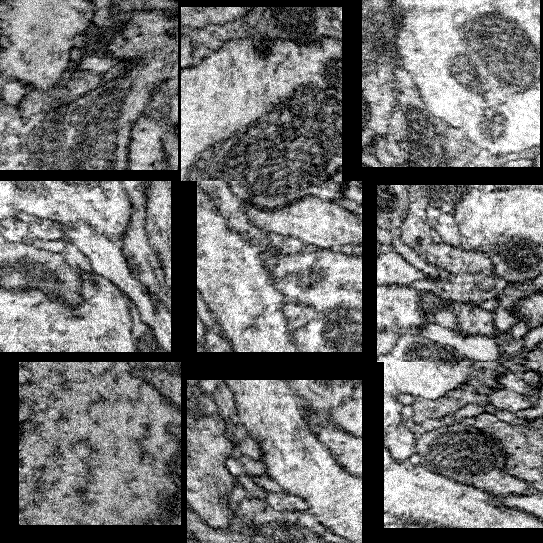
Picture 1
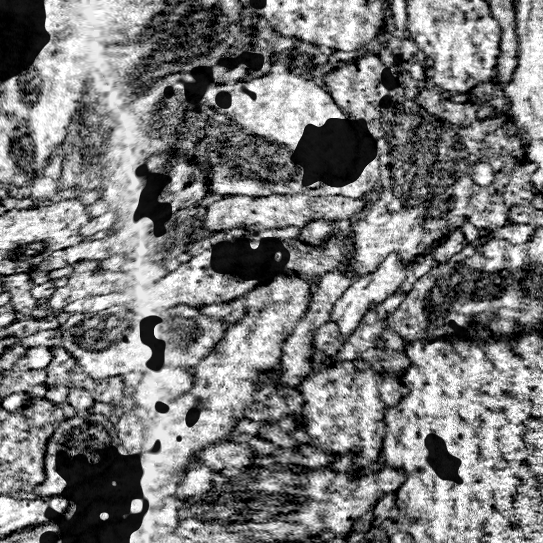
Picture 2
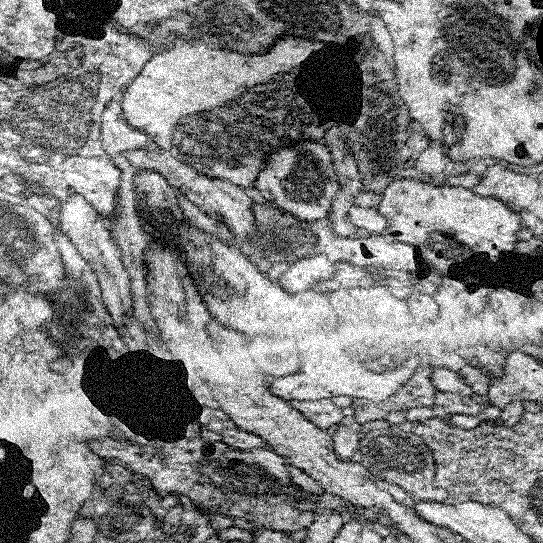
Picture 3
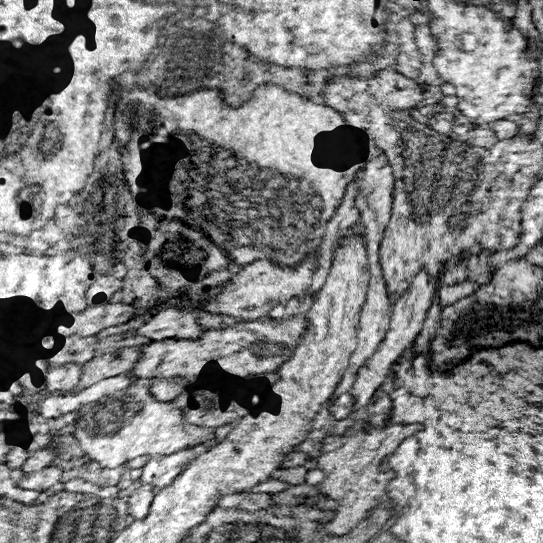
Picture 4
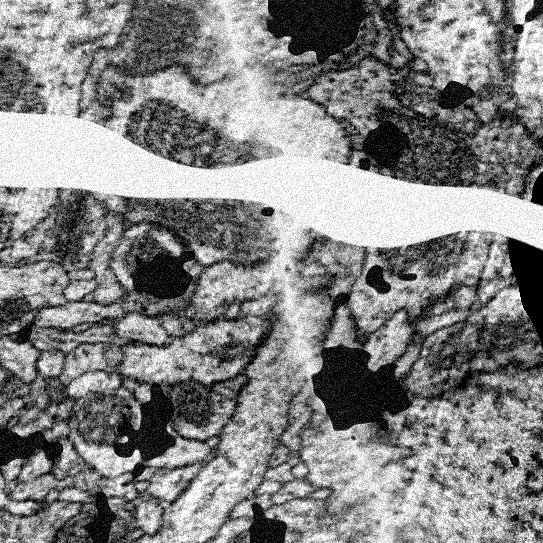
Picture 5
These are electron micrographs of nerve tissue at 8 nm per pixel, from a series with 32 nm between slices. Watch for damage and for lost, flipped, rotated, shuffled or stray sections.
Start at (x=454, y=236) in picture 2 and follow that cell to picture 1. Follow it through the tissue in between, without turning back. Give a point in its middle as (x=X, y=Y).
(x=11, y=230)

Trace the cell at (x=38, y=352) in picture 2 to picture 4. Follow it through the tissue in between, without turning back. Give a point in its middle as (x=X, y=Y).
(x=40, y=459)

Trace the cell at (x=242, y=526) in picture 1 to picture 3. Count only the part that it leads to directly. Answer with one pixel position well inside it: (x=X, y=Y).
(x=224, y=480)

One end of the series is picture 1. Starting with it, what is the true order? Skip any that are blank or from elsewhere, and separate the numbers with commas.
1, 4, 5, 3, 2

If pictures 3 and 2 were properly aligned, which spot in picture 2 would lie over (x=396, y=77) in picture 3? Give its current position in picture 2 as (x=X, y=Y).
(x=81, y=92)

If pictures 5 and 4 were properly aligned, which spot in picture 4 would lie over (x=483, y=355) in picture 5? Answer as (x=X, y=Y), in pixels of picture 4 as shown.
(x=489, y=335)

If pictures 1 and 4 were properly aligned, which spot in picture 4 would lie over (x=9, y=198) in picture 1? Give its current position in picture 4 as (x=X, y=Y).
(x=486, y=224)

